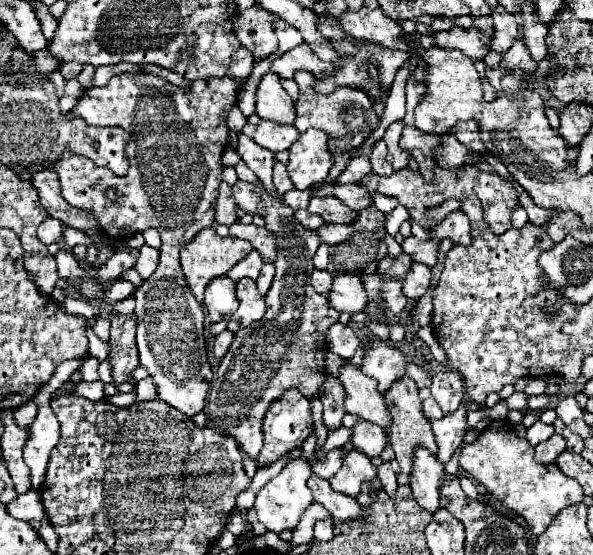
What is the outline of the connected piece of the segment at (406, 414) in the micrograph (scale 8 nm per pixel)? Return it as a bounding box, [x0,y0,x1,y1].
[384,378,438,474]

